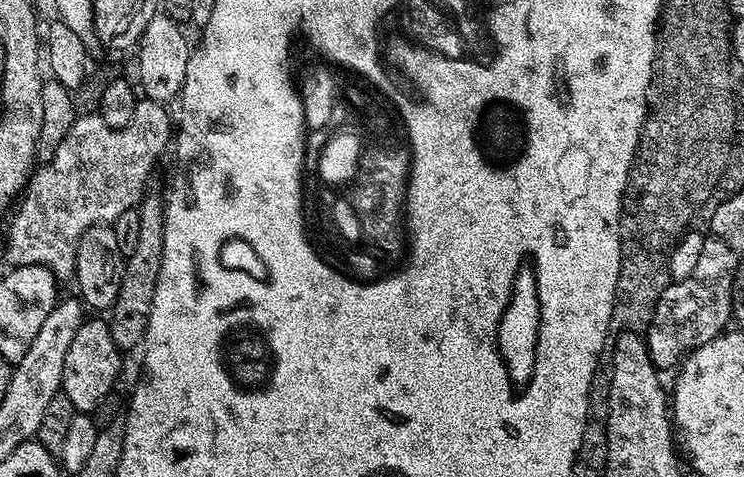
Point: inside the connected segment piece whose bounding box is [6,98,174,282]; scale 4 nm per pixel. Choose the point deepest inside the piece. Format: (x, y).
(99, 172)

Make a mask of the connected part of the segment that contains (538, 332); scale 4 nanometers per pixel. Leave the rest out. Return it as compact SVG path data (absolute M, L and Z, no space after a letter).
M521 266L512 283L512 293L504 308L502 318L496 331L496 348L500 352L502 362L508 371L508 378L513 385L524 386L538 372L538 353L542 348L542 288L538 276Z

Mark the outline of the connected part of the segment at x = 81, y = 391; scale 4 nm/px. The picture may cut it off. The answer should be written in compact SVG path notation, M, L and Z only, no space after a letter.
M85 319L74 334L74 342L70 342L70 350L66 350L60 379L60 387L66 397L70 398L77 413L95 413L95 408L111 394L120 376L120 356L122 350L114 338L110 338L107 323L103 319Z

